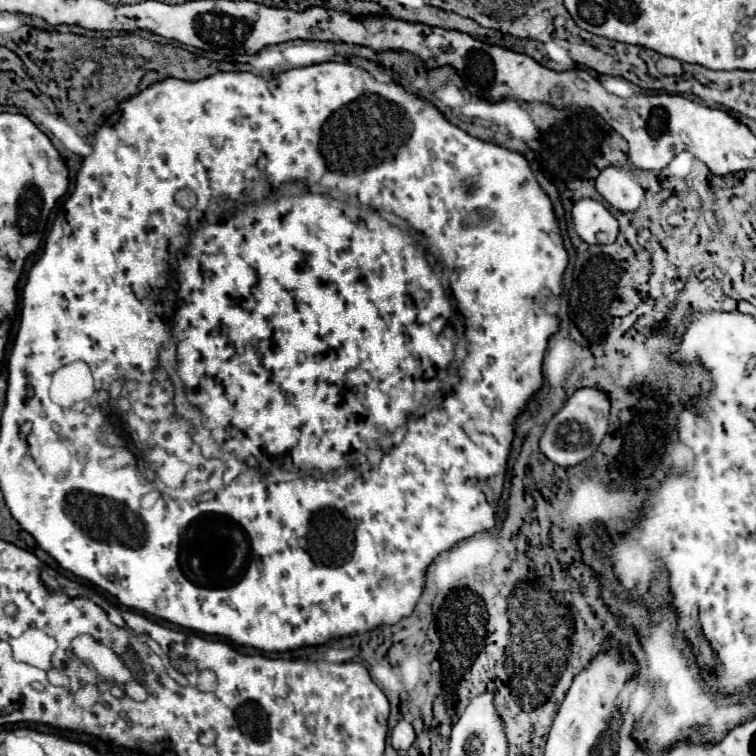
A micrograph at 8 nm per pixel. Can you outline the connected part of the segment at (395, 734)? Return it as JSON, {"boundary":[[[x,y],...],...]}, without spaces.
{"boundary":[[[400,721],[390,733],[390,741],[392,741],[394,749],[408,749],[414,743],[414,739],[416,739],[416,735],[414,735],[410,721]]]}

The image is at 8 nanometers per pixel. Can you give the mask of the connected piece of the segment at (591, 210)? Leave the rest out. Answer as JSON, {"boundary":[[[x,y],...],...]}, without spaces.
{"boundary":[[[580,199],[572,207],[572,223],[578,237],[584,243],[614,243],[618,235],[618,221],[610,215],[610,211],[594,201],[594,199]]]}

